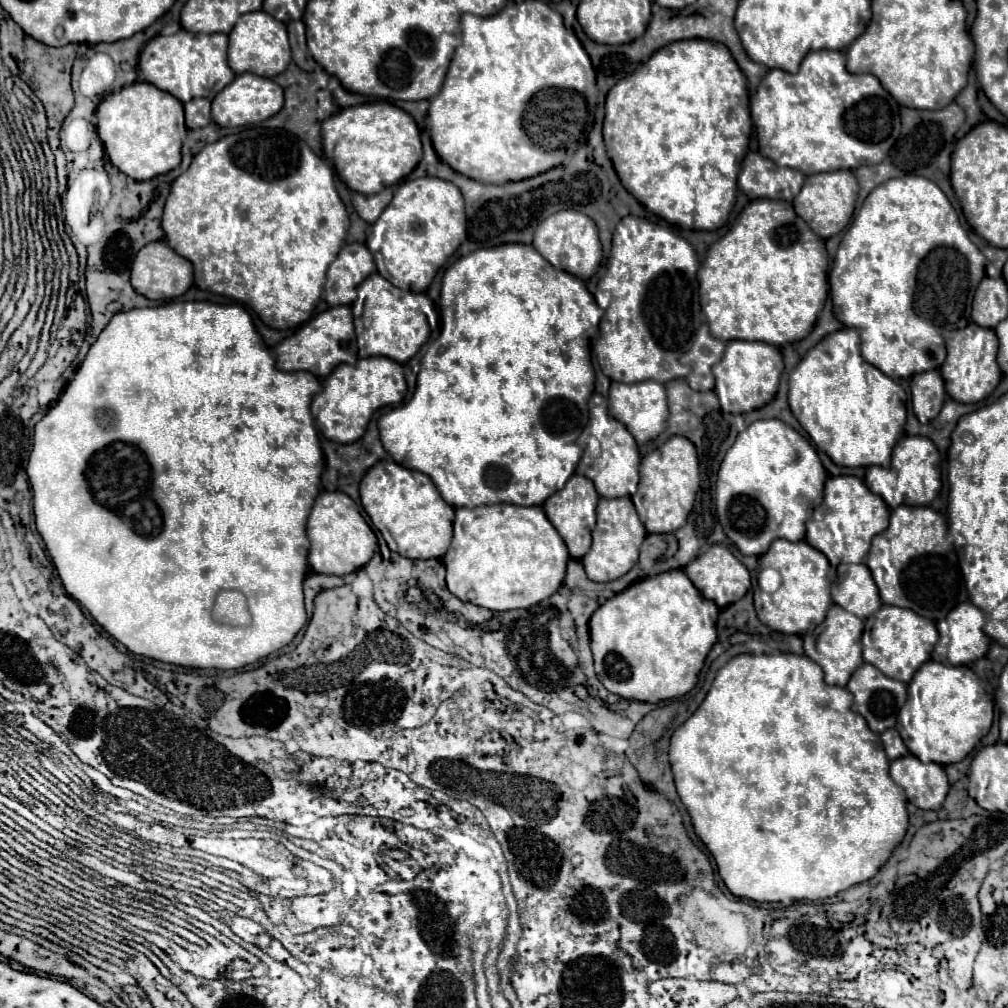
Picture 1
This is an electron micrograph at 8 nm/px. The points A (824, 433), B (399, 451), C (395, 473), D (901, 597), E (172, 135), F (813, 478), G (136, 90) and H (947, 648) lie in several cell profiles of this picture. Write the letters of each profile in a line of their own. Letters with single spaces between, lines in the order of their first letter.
A
B
C
D
E G
F
H

